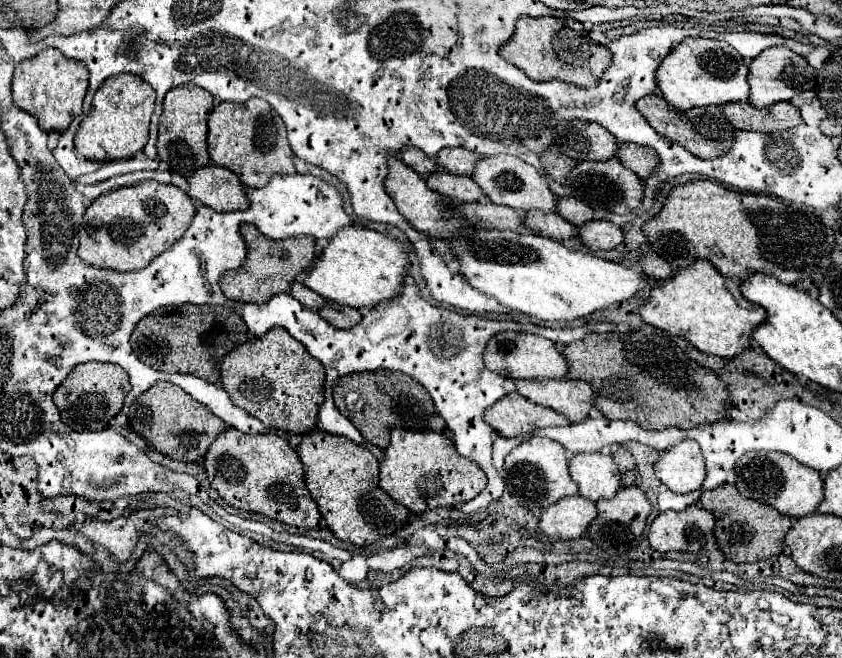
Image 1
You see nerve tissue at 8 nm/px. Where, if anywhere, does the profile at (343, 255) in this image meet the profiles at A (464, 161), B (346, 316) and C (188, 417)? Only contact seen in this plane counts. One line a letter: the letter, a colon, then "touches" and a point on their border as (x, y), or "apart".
A: apart
B: touches (344, 305)
C: apart

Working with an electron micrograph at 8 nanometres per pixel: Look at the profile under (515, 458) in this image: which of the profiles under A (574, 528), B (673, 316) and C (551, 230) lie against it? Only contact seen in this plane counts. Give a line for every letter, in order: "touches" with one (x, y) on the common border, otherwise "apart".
A: touches (557, 501)
B: apart
C: apart

